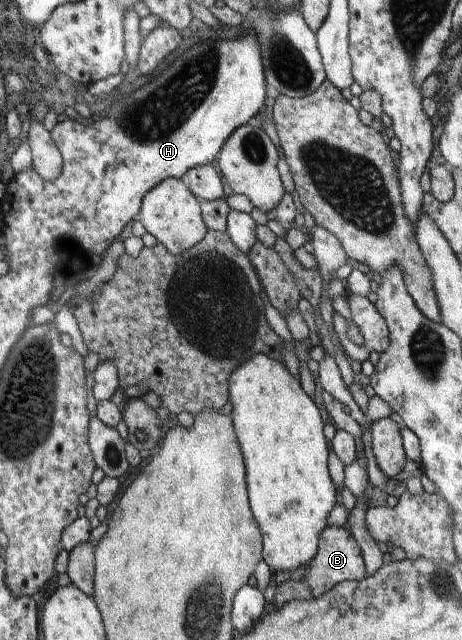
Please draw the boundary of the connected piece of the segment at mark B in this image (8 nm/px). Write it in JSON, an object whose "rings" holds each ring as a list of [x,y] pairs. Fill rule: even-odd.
{"rings":[[[325,527],[318,540],[317,554],[304,567],[306,568],[304,580],[308,584],[311,594],[313,594],[312,598],[323,596],[327,590],[331,590],[340,582],[352,580],[359,582],[366,577],[366,566],[363,558],[361,558],[361,549],[344,527]]]}

